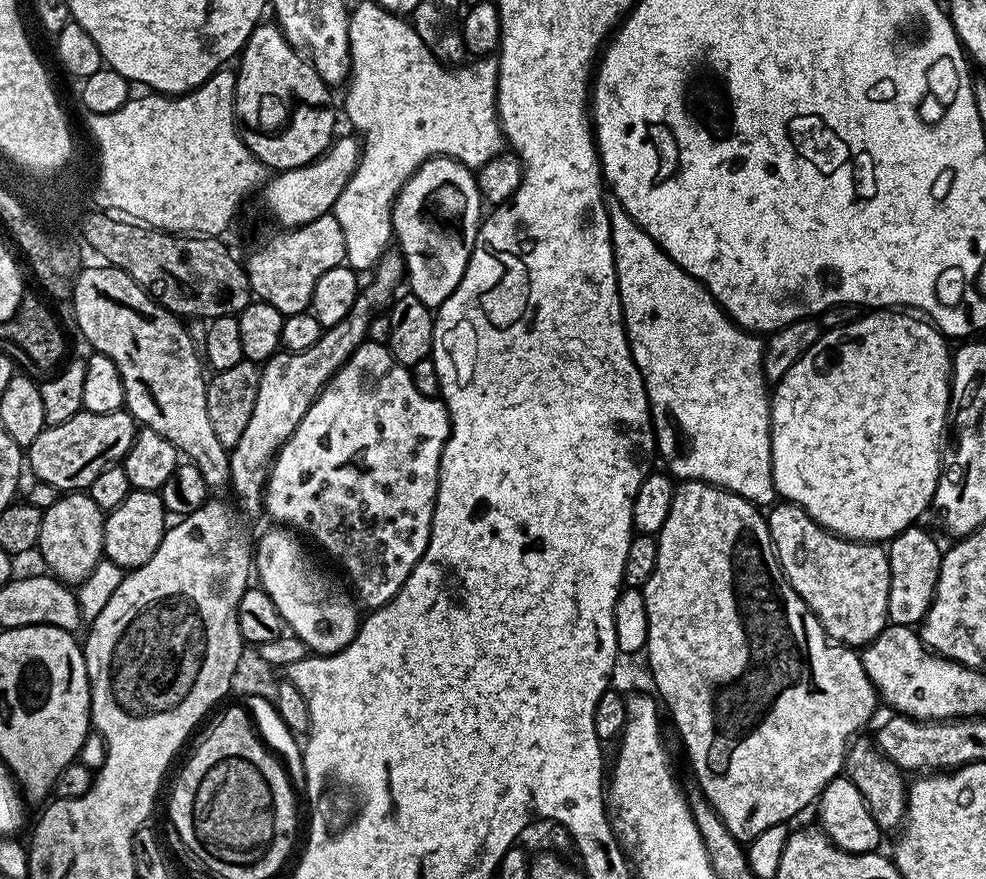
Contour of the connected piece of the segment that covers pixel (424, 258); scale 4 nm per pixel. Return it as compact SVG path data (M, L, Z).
M434 156L426 161L411 176L396 195L392 211L392 235L398 245L398 251L404 258L406 284L409 284L411 295L416 296L427 308L437 309L462 282L462 274L468 265L472 247L476 241L476 232L482 223L482 197L473 169L452 160L449 156Z

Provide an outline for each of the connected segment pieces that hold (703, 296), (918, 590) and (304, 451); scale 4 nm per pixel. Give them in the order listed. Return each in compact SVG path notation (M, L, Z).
M613 205L608 220L624 329L644 379L658 456L668 463L667 471L673 477L701 480L736 492L757 506L771 505L777 494L772 477L772 405L770 384L764 378L764 340L733 322L708 289L679 268L623 207Z
M913 526L900 532L886 548L890 570L890 594L888 595L888 619L894 624L919 625L926 618L932 605L934 590L938 586L942 548L928 532Z
M371 342L360 344L354 350L354 354L350 354L346 363L325 384L324 391L317 396L310 410L306 410L302 422L298 422L294 434L290 434L288 441L276 453L276 458L268 469L268 481L264 483L263 511L268 511L276 519L273 521L287 526L309 541L312 539L318 547L324 548L326 555L333 556L340 563L341 570L348 575L347 583L355 599L363 607L365 604L365 609L381 608L383 604L389 604L396 597L398 590L402 590L406 578L410 578L414 566L420 561L428 545L430 526L436 509L436 491L440 485L440 455L444 453L444 443L448 440L449 431L448 408L443 399L418 394L411 371L398 363L385 345Z

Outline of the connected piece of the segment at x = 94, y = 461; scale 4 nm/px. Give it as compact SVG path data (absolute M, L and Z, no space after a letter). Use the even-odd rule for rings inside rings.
M82 410L78 414L74 414L74 418L62 422L58 426L45 426L42 434L38 434L38 438L34 438L34 442L26 450L26 464L32 467L32 472L37 481L49 483L59 489L61 493L78 492L87 490L94 482L94 478L98 478L98 474L102 474L102 470L106 470L112 465L119 465L124 459L124 455L130 450L130 446L134 442L138 431L136 419L133 418L126 410L119 412L89 412Z

